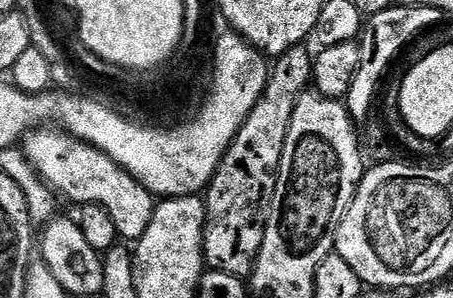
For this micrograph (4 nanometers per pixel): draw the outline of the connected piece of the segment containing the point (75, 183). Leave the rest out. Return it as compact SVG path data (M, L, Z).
M39 128L26 135L24 153L32 168L55 195L62 197L63 194L74 204L104 208L104 212L112 216L112 224L116 224L119 239L134 244L144 236L144 232L148 232L156 205L155 195L95 146L79 142L58 128Z

